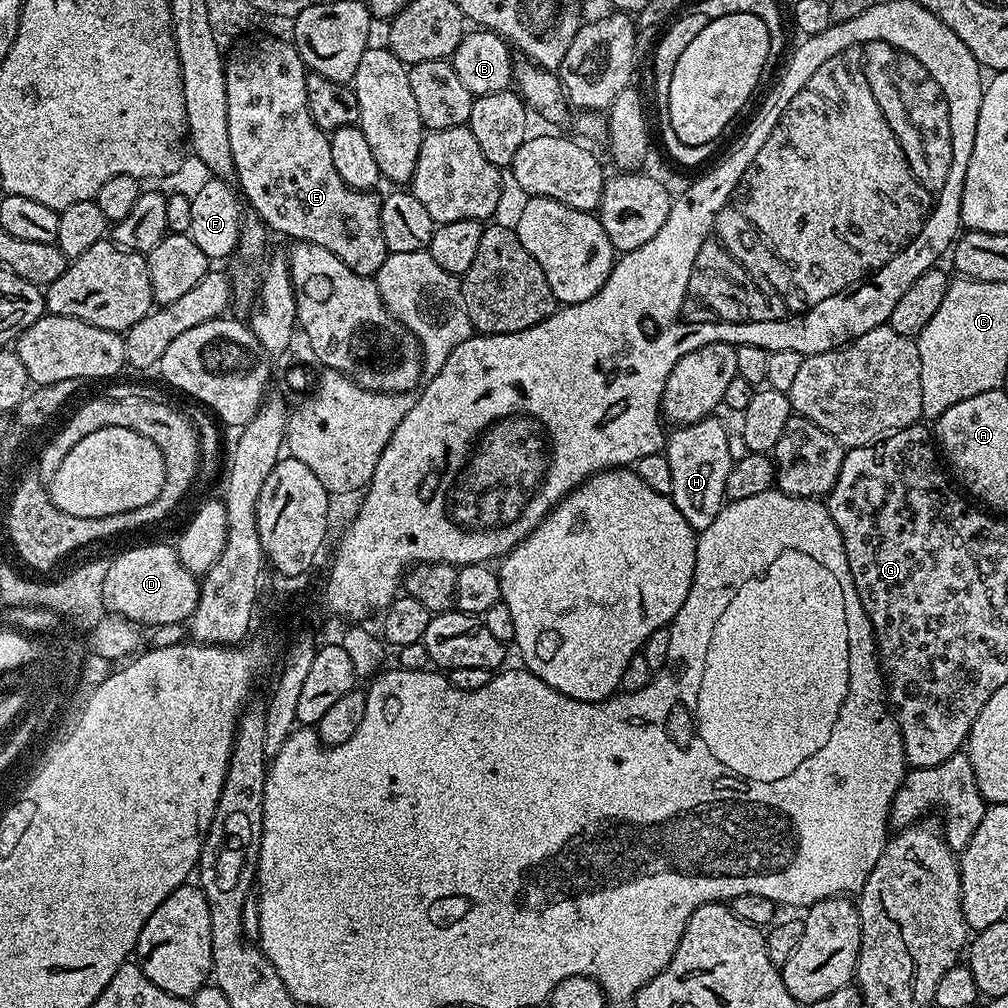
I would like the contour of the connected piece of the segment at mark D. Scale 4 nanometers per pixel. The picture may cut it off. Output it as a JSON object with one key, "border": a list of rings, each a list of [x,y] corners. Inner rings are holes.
{"border":[[[137,543],[132,550],[117,555],[115,568],[108,571],[104,596],[108,596],[108,605],[112,609],[134,624],[183,625],[198,606],[200,586],[197,577],[186,566],[182,566],[171,543]]]}

